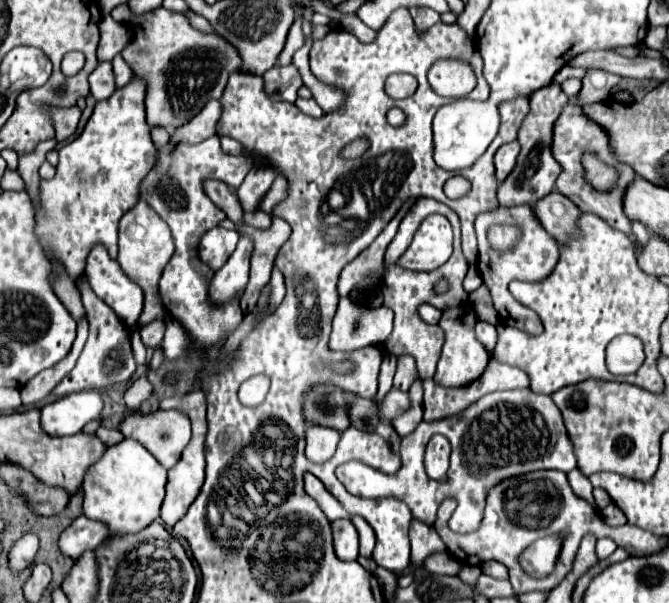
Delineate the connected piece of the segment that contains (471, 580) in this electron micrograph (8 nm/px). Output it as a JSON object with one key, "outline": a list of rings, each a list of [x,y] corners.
{"outline":[[[462,566],[462,570],[460,570],[460,578],[464,580],[464,582],[468,582],[468,586],[474,586],[476,584],[476,578],[480,576],[482,572],[480,572],[480,568],[478,566]]]}

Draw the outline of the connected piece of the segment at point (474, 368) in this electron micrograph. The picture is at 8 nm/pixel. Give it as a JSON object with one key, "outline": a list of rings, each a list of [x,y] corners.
{"outline":[[[458,306],[458,308],[444,310],[438,324],[446,334],[446,342],[444,342],[444,348],[442,348],[436,367],[434,381],[446,387],[462,387],[474,382],[476,378],[480,378],[480,374],[484,372],[490,356],[484,350],[484,346],[478,342],[478,338],[474,336],[476,312],[472,310],[472,306]]]}

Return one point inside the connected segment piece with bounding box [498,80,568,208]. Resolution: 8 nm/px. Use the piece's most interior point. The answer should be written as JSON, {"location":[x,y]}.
{"location":[536,171]}

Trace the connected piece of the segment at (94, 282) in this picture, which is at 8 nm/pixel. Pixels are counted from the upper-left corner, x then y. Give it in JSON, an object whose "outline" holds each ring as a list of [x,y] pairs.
{"outline":[[[94,246],[90,252],[86,276],[94,293],[116,312],[127,327],[138,325],[144,305],[143,291],[120,270],[120,264],[112,260],[102,246]]]}

